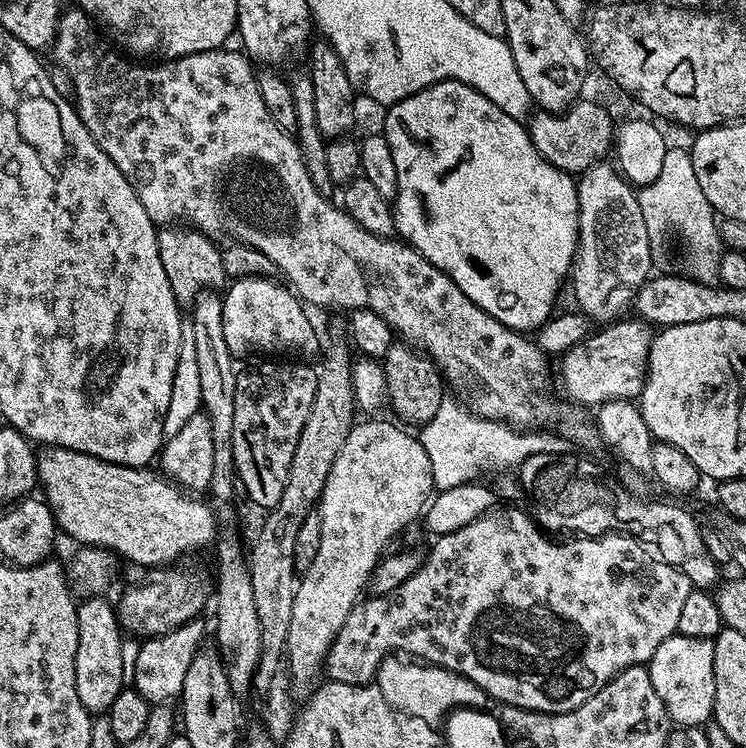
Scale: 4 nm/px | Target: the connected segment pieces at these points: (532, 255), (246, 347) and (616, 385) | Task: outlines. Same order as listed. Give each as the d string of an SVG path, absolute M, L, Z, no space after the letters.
M439 80L437 84L431 84L429 88L418 90L414 95L391 105L384 116L384 128L382 134L386 142L390 142L390 154L394 154L394 166L398 170L398 186L392 204L392 213L396 219L395 235L404 243L411 246L418 254L425 256L438 270L442 270L486 314L498 318L507 328L513 328L516 332L525 334L535 333L546 321L552 319L556 304L556 295L560 287L565 287L572 270L572 261L576 258L576 243L580 233L580 207L578 206L578 194L576 193L577 181L573 173L558 170L533 146L527 127L521 121L510 118L486 94L478 94L470 86L466 86L457 80Z
M247 276L241 280L232 280L227 285L228 293L225 291L222 296L222 334L226 337L226 346L233 358L261 352L264 355L261 357L264 358L295 358L300 362L312 362L315 356L317 359L321 355L322 339L320 340L311 318L308 317L309 309L287 283L277 280L267 276Z
M639 318L624 319L605 323L601 332L593 331L581 344L574 345L559 357L560 384L571 403L599 406L605 400L635 401L639 397L640 391L644 389L654 328Z

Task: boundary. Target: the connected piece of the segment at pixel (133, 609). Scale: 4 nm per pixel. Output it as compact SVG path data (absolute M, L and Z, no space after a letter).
M161 566L147 573L144 584L128 588L118 600L118 617L121 629L136 638L161 636L201 615L204 603L209 603L210 588L200 580L187 576L180 566Z

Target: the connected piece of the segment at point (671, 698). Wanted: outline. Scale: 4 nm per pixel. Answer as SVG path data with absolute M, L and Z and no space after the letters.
M679 634L666 638L654 650L647 665L650 682L666 706L673 725L694 728L704 726L714 716L714 640L686 638Z

